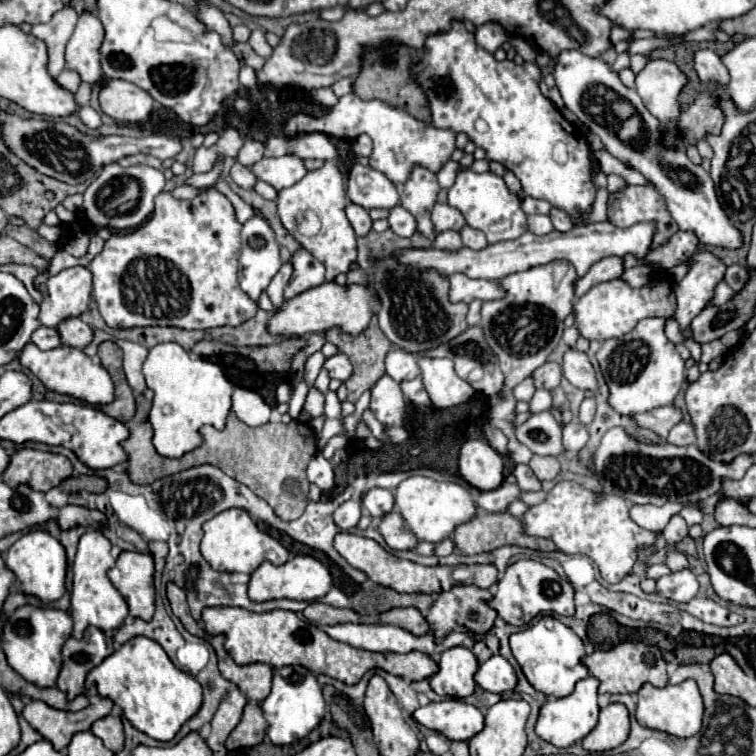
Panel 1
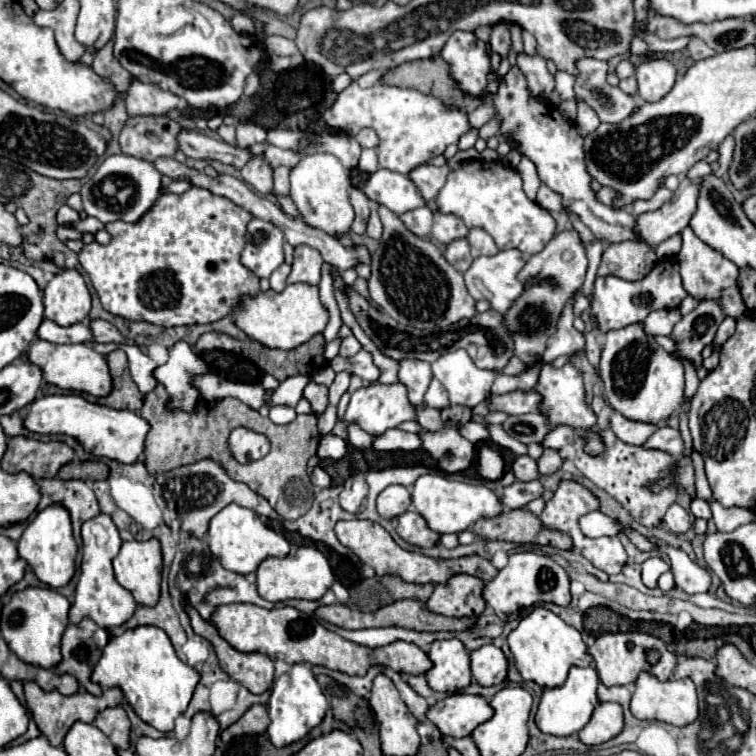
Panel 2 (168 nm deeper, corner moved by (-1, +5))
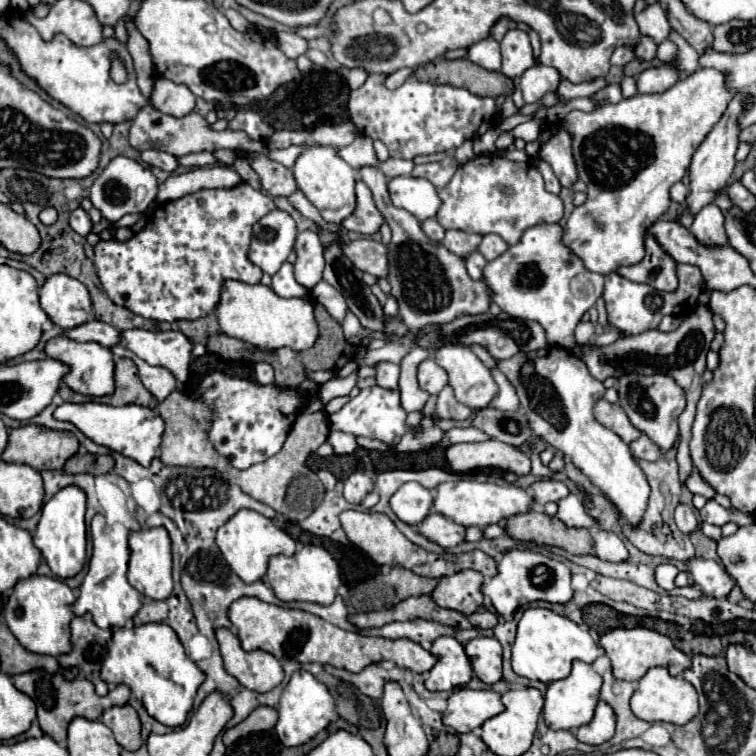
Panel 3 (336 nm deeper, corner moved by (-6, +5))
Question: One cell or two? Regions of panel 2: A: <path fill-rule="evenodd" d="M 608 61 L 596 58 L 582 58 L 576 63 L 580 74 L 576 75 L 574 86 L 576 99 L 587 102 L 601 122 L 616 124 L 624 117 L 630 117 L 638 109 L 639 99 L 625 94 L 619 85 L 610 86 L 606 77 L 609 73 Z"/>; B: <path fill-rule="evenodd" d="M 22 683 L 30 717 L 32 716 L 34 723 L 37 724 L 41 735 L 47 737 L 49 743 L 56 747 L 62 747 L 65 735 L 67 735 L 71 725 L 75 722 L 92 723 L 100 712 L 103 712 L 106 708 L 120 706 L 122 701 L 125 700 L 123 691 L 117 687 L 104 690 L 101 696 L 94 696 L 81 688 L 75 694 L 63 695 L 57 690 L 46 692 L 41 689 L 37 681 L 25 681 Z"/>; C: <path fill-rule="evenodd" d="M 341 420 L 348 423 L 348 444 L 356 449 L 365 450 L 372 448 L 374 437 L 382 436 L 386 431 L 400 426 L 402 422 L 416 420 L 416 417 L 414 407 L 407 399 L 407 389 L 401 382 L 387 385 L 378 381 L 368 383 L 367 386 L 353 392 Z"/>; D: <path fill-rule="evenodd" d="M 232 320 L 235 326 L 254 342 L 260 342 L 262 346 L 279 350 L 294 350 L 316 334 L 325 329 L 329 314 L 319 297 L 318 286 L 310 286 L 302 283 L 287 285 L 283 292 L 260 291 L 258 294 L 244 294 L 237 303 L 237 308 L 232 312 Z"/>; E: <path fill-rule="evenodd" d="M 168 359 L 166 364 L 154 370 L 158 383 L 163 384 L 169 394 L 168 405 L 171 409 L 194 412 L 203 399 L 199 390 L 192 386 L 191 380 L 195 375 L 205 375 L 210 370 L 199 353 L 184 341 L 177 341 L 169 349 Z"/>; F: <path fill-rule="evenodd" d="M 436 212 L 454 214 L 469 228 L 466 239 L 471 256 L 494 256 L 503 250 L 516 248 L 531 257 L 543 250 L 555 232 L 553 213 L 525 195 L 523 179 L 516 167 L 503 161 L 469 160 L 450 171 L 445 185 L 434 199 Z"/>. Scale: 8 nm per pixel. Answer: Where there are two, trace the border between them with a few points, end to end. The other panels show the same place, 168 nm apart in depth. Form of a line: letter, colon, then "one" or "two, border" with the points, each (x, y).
A: one
B: one
C: two, border (348, 424), (356, 423), (373, 437)
D: one
E: one
F: two, border (469, 228), (480, 227), (484, 229), (500, 250)

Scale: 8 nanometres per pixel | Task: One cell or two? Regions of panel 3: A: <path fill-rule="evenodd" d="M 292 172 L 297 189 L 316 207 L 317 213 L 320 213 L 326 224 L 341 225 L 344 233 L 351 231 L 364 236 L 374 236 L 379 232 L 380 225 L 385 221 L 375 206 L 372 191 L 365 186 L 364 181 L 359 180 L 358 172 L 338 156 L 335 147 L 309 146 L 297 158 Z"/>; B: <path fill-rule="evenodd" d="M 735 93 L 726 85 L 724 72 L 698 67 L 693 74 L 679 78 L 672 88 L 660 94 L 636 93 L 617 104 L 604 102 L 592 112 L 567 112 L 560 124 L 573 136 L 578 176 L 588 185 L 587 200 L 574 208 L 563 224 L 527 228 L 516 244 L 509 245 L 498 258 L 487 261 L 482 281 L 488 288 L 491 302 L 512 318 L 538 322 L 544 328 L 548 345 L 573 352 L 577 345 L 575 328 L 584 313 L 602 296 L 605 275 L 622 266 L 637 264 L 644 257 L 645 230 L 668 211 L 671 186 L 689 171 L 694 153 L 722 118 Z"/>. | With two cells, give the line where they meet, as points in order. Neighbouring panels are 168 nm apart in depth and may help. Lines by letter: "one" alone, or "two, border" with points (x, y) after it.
A: two, border (358, 178), (354, 185), (355, 207), (341, 224)
B: two, border (563, 223), (564, 229), (560, 240), (587, 269), (604, 275)

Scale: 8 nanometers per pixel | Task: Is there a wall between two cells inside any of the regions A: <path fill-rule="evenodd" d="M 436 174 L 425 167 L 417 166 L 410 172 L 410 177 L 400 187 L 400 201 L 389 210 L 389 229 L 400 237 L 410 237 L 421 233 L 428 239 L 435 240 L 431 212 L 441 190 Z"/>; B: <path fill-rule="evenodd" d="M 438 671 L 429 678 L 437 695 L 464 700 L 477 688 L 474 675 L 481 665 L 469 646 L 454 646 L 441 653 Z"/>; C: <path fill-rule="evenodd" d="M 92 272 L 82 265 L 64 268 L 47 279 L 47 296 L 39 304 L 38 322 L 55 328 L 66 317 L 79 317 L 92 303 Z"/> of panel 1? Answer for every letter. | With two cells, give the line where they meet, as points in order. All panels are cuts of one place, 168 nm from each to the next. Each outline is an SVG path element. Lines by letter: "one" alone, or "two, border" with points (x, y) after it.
A: two, border (399, 203), (415, 220), (415, 229), (417, 231)
B: one
C: one

